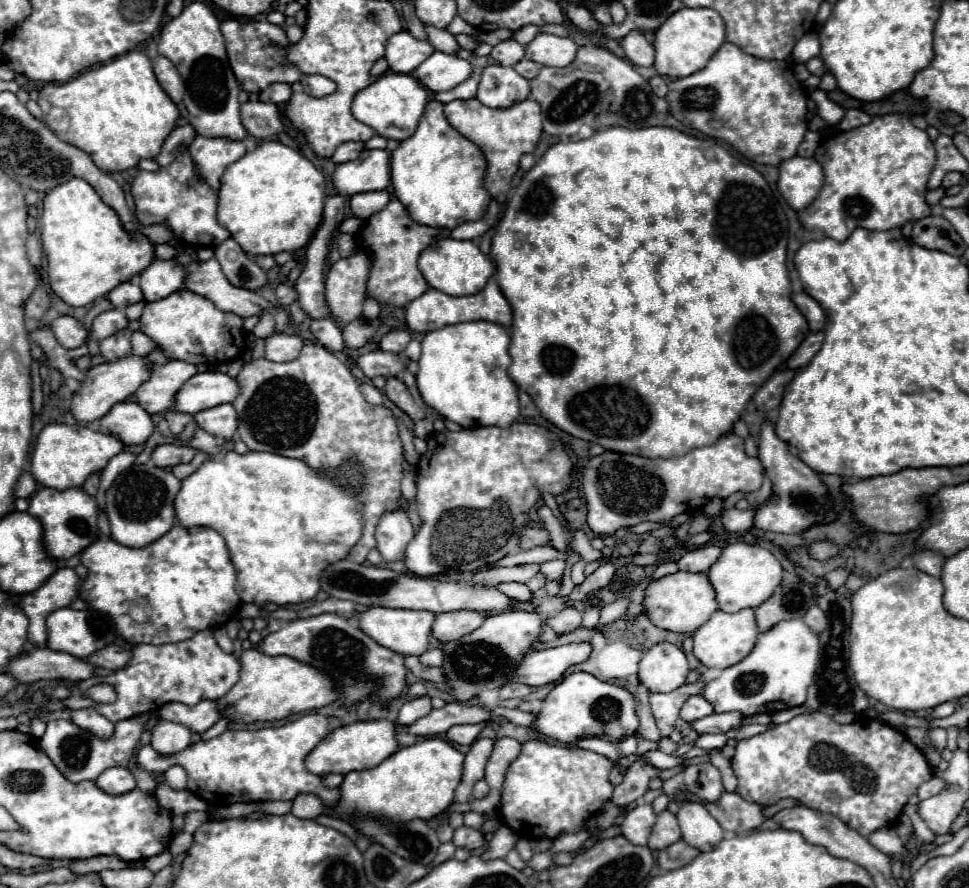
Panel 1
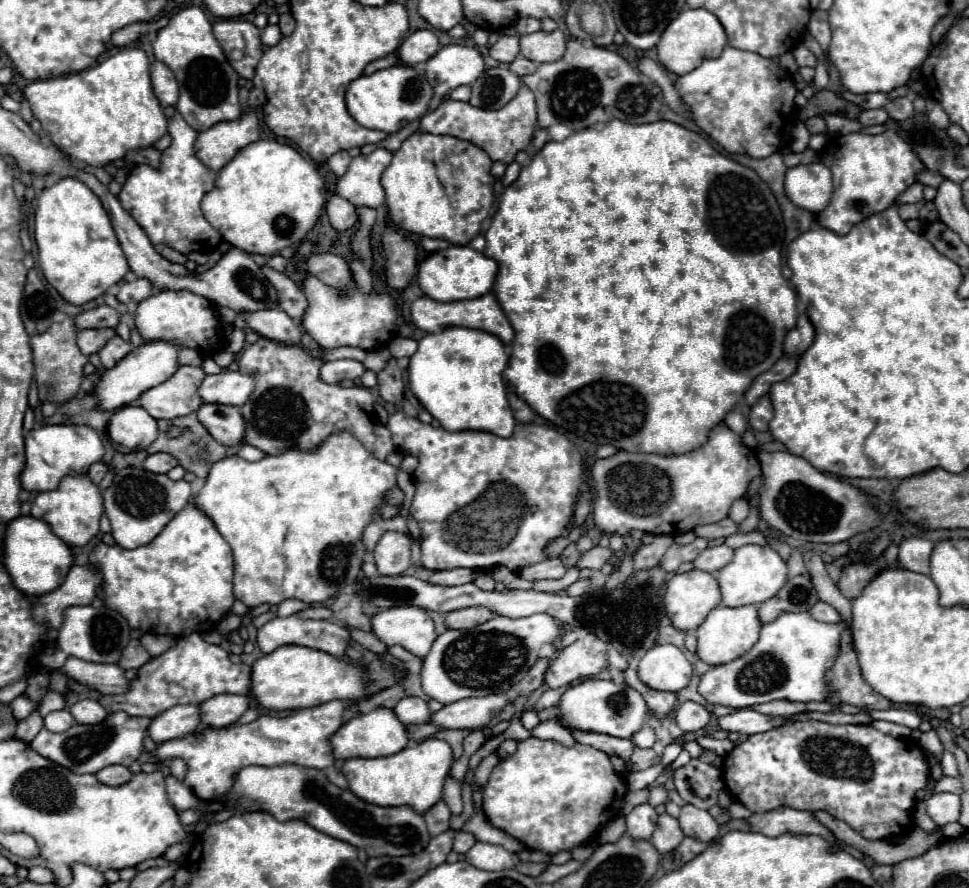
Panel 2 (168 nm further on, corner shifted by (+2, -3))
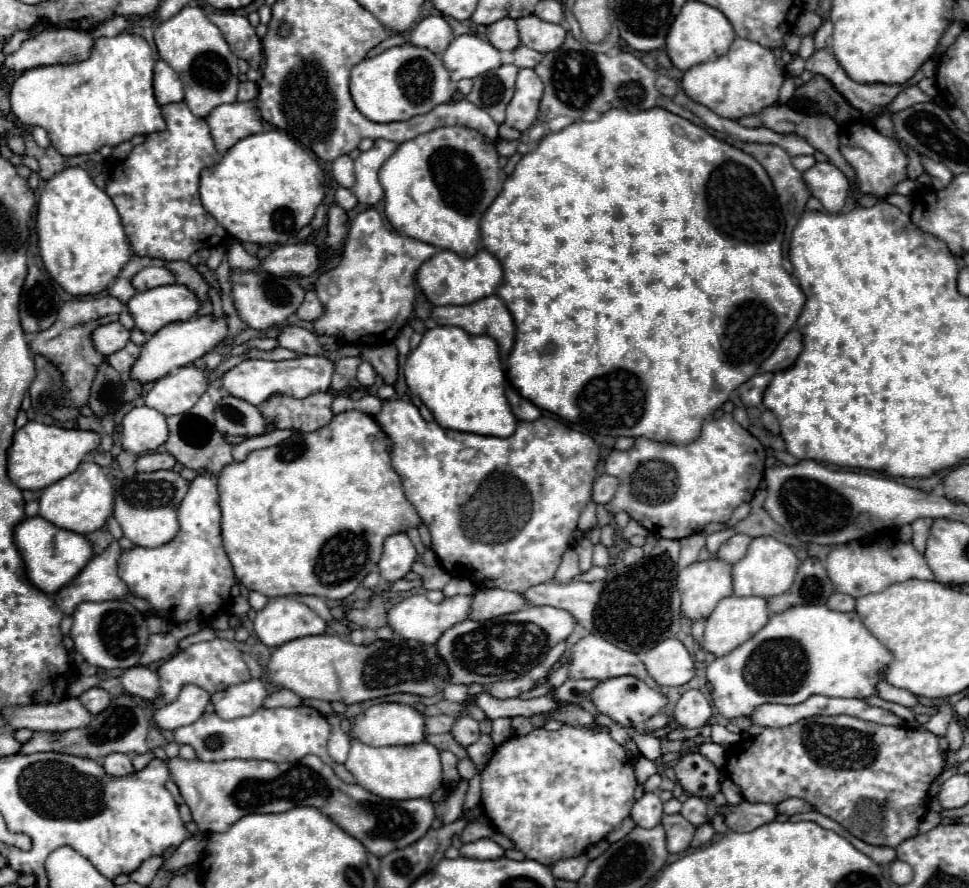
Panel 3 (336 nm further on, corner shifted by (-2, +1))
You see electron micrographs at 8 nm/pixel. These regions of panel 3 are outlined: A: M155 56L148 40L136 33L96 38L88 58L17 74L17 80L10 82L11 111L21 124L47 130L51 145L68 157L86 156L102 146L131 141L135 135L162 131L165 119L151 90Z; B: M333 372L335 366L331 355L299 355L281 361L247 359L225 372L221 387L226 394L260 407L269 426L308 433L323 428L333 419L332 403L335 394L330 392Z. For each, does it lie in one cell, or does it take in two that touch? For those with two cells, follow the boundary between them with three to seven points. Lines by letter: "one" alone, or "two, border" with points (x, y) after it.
A: one
B: two, border (329, 391), (318, 391), (301, 398), (277, 393), (271, 395), (259, 406)

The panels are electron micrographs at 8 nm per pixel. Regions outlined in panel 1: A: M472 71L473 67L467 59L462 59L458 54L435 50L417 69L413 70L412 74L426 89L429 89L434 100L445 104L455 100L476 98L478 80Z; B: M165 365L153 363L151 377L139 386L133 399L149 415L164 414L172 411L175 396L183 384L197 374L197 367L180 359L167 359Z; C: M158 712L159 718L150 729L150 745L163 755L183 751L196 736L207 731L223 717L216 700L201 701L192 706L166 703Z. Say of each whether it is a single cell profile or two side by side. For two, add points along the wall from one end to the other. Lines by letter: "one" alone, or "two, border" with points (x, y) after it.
A: two, border (472, 75), (469, 75), (452, 88), (439, 91), (433, 95)
B: one
C: two, border (159, 718), (181, 722), (195, 736)

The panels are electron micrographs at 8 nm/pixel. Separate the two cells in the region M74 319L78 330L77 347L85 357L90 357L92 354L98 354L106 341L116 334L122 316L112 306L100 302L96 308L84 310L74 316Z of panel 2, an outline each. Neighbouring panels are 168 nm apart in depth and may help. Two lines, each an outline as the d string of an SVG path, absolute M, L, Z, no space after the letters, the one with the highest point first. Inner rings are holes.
M100 302L96 308L84 310L79 315L74 316L74 319L78 331L86 329L117 329L122 316L112 306L106 306L105 303Z
M86 329L77 331L76 343L79 351L85 357L90 357L92 354L98 354L106 341L116 334L116 329Z

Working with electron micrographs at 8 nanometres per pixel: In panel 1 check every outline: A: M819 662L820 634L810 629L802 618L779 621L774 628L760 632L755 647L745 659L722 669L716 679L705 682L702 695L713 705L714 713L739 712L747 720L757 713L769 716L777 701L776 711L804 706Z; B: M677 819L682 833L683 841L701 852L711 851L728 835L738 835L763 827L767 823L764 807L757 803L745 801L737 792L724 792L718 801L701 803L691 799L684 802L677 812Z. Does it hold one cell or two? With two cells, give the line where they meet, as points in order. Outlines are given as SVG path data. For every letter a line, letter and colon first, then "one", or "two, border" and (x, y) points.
A: one
B: two, border (704, 803), (706, 810), (727, 835)

